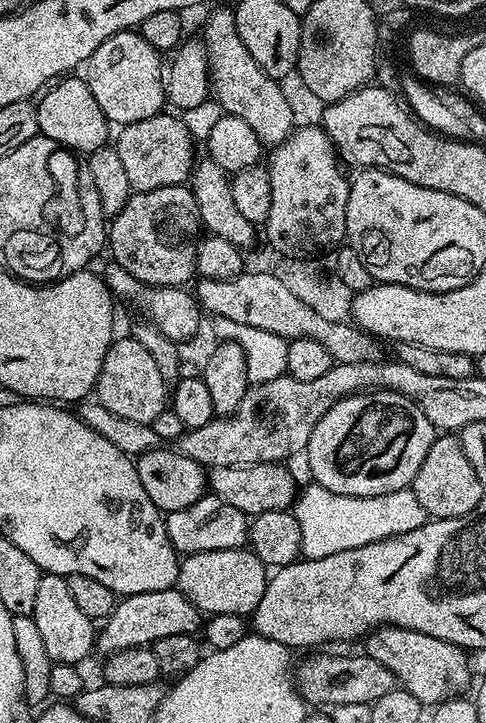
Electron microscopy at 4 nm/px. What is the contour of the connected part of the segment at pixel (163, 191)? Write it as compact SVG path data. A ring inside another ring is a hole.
M175 184L174 186L162 186L158 190L150 190L149 192L133 192L129 196L128 201L122 210L118 210L116 216L111 217L110 223L106 228L106 248L110 253L112 251L111 259L118 266L125 268L129 274L131 274L135 280L139 280L142 284L150 284L154 288L178 288L187 285L188 279L191 276L197 275L196 270L196 246L202 236L202 223L200 220L200 214L198 212L198 202L194 198L191 187L185 186L184 184Z

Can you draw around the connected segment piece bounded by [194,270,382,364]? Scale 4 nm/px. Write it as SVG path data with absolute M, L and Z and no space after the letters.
M245 270L240 275L229 280L205 280L199 281L200 285L194 288L194 295L203 311L212 316L221 316L228 320L229 325L241 324L242 326L254 326L254 330L270 330L270 334L278 334L284 340L297 340L298 338L314 338L314 342L322 342L326 350L330 350L333 361L337 364L346 362L374 362L381 359L381 343L368 332L356 327L352 322L327 321L322 315L316 314L310 306L306 306L298 299L296 288L288 285L286 281L279 280L272 272L251 272Z

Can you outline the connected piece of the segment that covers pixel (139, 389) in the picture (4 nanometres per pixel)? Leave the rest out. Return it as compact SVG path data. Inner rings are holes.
M128 335L121 340L120 337L113 339L112 345L106 350L94 396L102 406L106 406L106 410L110 410L110 414L118 414L118 418L126 418L126 422L152 424L169 403L170 388L146 346Z

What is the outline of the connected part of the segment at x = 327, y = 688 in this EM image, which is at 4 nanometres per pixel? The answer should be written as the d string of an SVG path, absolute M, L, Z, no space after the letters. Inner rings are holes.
M367 654L360 656L308 656L294 668L296 688L309 705L346 706L347 704L366 704L371 706L382 694L390 694L397 688L394 674L374 662Z

